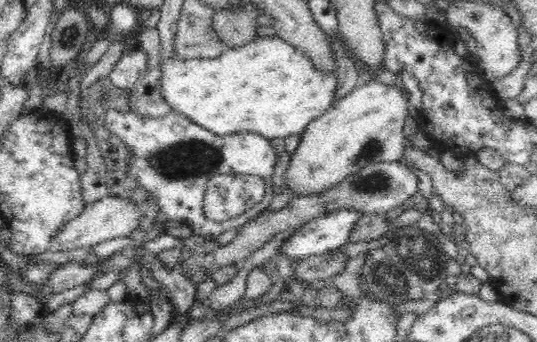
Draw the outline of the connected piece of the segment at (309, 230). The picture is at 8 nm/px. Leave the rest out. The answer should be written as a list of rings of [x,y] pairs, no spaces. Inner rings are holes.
[[[339,209],[308,221],[285,239],[279,254],[291,261],[301,261],[313,255],[333,252],[349,243],[354,225],[361,216],[362,213],[352,209]]]

